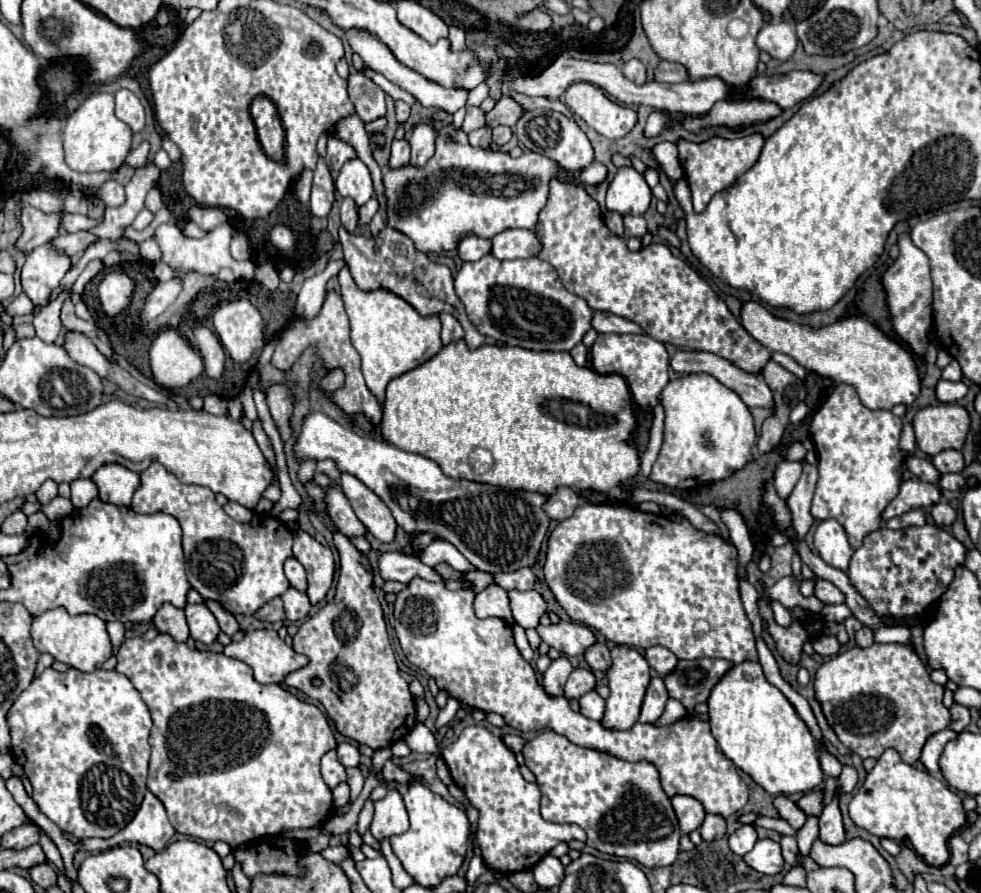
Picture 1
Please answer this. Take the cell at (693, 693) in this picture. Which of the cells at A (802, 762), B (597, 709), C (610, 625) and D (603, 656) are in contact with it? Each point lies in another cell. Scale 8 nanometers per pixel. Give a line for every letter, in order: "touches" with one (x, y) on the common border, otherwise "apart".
A: touches (718, 682)
B: apart
C: touches (708, 657)
D: apart

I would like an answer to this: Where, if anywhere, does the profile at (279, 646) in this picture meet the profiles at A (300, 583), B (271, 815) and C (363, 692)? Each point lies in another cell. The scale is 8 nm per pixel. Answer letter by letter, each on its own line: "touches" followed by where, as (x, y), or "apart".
A: apart
B: touches (251, 669)
C: touches (298, 668)

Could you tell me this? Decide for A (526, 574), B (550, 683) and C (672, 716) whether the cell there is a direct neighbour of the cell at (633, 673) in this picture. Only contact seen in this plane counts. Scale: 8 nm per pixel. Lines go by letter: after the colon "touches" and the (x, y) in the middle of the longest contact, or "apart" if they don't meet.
A: apart
B: apart
C: apart

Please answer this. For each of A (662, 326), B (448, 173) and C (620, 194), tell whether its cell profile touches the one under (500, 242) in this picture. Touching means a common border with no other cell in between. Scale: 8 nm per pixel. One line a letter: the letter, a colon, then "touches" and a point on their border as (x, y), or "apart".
A: touches (540, 241)
B: touches (511, 229)
C: apart

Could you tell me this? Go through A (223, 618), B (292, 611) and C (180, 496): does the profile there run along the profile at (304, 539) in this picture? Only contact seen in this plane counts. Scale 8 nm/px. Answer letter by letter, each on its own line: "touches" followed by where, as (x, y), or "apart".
A: apart
B: touches (308, 598)
C: touches (292, 544)

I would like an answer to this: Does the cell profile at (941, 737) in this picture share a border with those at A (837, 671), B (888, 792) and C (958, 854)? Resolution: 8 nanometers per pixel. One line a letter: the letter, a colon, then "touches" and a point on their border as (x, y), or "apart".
A: touches (927, 739)
B: touches (929, 771)
C: apart

